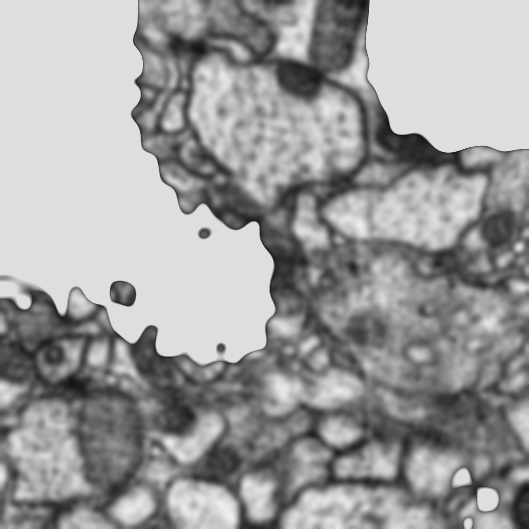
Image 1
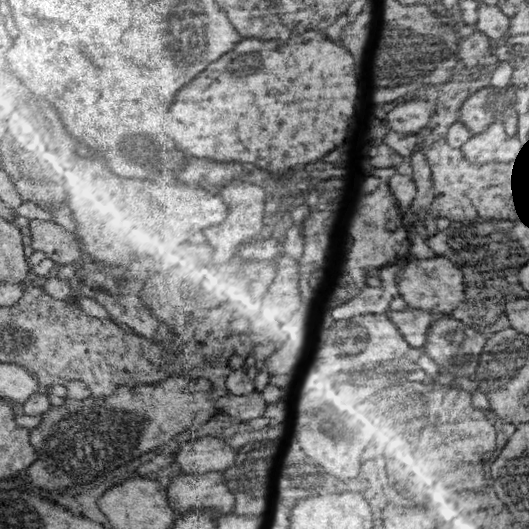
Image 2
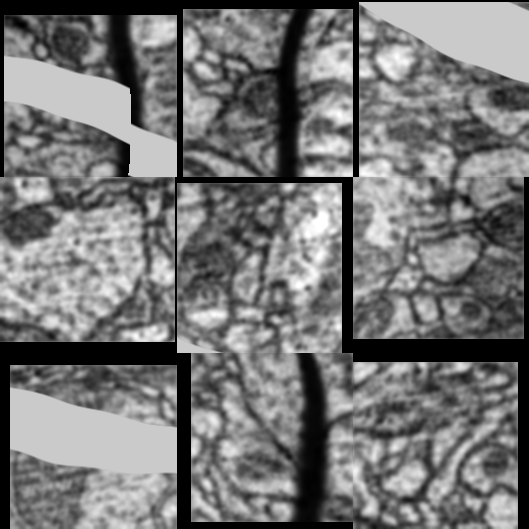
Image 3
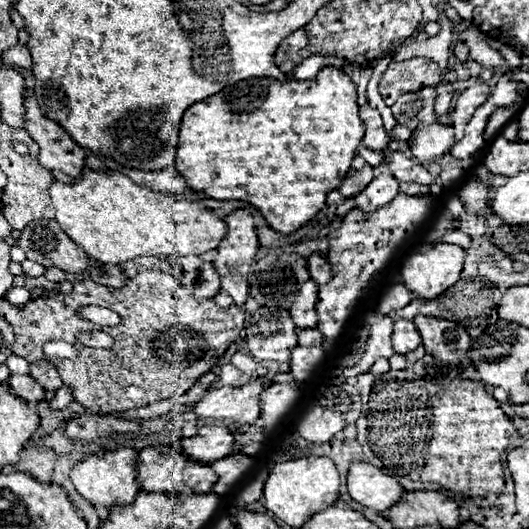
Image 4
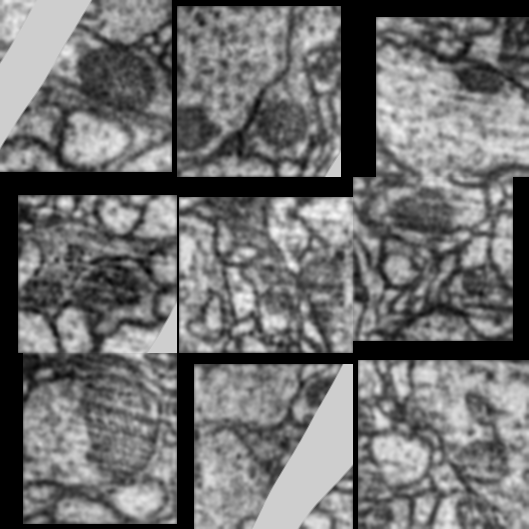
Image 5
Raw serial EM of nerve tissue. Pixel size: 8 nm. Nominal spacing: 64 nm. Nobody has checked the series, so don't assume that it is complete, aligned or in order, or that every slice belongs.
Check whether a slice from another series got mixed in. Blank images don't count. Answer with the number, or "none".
none

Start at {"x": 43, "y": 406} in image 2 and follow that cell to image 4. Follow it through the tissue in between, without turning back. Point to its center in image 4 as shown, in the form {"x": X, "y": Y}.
{"x": 26, "y": 388}

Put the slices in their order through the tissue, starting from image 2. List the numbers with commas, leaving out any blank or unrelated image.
2, 5, 3, 1, 4

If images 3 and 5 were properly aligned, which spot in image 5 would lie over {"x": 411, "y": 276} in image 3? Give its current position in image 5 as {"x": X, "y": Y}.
{"x": 439, "y": 476}

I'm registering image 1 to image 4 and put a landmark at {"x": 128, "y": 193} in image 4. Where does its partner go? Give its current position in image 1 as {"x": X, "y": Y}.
{"x": 413, "y": 182}

